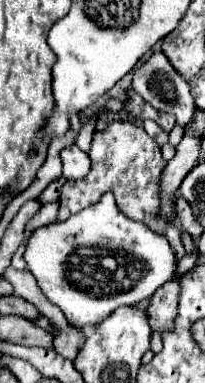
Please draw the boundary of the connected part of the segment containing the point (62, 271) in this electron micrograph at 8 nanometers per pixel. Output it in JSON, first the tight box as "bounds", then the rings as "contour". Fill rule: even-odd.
{"bounds":[25,193,177,329],"contour":[[[105,193],[99,203],[83,209],[81,213],[73,215],[63,223],[51,223],[47,227],[39,227],[37,231],[33,231],[27,243],[25,261],[45,297],[53,305],[57,305],[65,313],[65,317],[79,329],[103,321],[117,307],[143,303],[159,287],[163,287],[169,279],[173,279],[177,265],[175,251],[171,249],[167,237],[155,235],[143,223],[125,217],[117,209],[113,193]]]}

